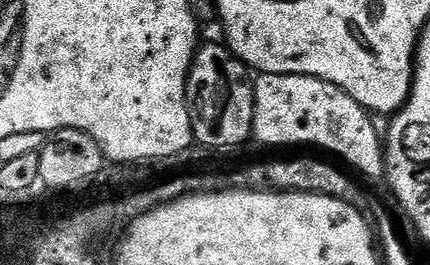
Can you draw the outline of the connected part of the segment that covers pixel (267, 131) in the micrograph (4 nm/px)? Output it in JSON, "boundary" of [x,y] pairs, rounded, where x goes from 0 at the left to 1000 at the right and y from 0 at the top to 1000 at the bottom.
{"boundary":[[[633,279],[602,283],[591,302],[591,506],[588,525],[609,543],[733,543],[740,558],[760,558],[779,574],[795,604],[807,604],[833,649],[851,664],[886,668],[893,649],[893,528],[870,487],[863,426],[840,408],[779,317],[753,309],[723,287],[663,287]]]}

